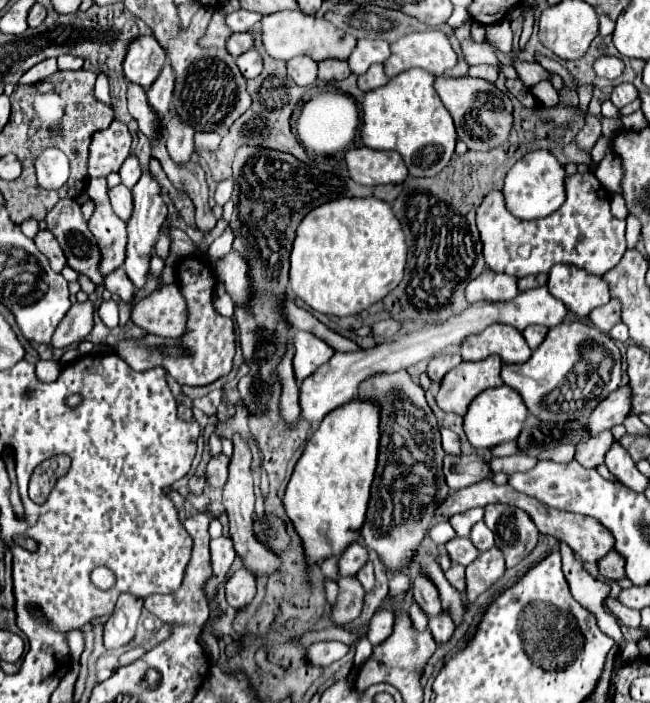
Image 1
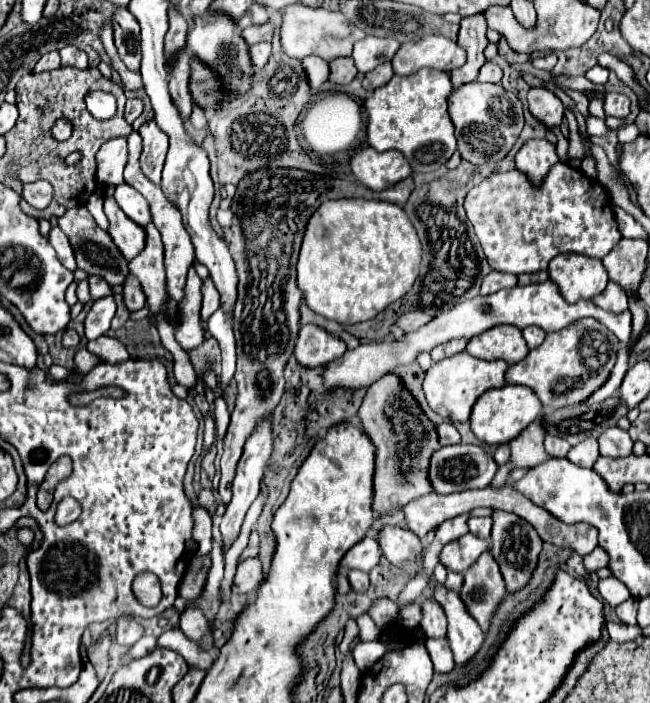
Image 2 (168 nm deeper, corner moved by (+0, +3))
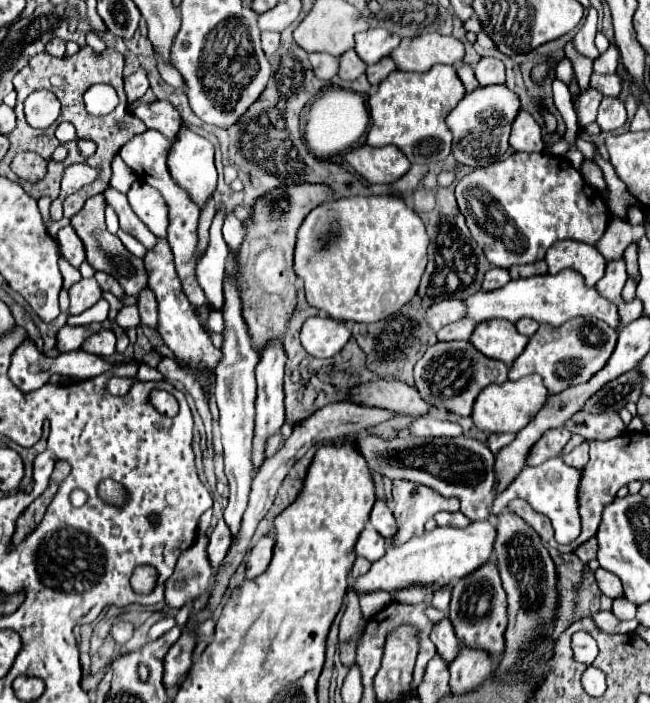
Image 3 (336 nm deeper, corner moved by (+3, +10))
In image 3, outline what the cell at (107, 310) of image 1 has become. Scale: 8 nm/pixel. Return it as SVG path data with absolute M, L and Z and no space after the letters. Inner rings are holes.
M101 299L91 309L83 311L79 315L69 315L67 323L69 325L91 325L95 321L105 321L107 319L107 313L109 313L109 303L105 299Z

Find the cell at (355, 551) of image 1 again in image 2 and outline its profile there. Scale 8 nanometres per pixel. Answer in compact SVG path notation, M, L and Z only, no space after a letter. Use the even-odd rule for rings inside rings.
M366 534L358 544L354 544L354 548L350 552L346 552L346 556L342 558L342 568L356 568L356 570L364 570L370 572L378 562L380 562L382 550L376 542L376 538L372 534Z

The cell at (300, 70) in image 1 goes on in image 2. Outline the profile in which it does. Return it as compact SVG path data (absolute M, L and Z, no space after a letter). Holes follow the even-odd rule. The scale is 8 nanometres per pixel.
M308 56L302 60L304 68L306 68L306 74L308 74L308 80L310 80L310 86L312 88L320 88L328 76L330 76L330 66L326 60L318 58L318 56Z

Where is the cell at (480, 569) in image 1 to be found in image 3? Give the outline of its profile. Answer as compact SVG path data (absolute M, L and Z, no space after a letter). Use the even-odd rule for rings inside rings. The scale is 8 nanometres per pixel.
M487 561L487 565L483 565L483 569L475 569L471 577L461 577L459 581L455 581L451 593L453 597L451 597L449 619L455 627L459 641L469 647L481 647L489 651L493 657L499 655L505 643L503 633L507 627L507 599L501 587L495 561Z

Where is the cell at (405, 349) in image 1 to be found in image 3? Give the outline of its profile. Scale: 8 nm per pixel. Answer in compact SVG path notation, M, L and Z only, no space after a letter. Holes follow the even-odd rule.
M565 269L557 275L547 273L547 275L535 275L527 279L509 281L503 289L479 291L479 293L469 295L467 299L463 299L463 305L465 305L465 317L477 323L487 321L487 319L507 319L511 323L517 323L519 319L529 317L529 319L535 319L537 323L549 323L553 327L559 327L565 321L579 317L579 315L597 317L605 321L607 325L611 325L613 329L617 329L621 323L617 305L603 299L593 287L585 287L583 277L575 273L573 269Z

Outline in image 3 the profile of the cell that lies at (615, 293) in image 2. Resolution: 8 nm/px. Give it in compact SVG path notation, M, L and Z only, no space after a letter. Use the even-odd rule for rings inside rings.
M619 259L619 261L613 261L613 263L607 263L607 269L605 269L605 275L603 279L595 285L595 289L599 291L601 297L607 297L609 301L613 301L615 305L621 303L621 289L627 281L627 273L625 273L625 261Z

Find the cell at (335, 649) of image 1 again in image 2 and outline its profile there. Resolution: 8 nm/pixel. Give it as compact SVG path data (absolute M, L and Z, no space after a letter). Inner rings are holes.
M380 640L376 642L356 642L354 646L354 662L360 666L362 672L366 672L368 668L374 666L376 660L380 660L380 656L384 656L390 648L386 648L386 644L382 644Z

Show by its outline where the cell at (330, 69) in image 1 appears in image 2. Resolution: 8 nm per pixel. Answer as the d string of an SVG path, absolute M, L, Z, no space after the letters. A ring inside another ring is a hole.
M338 58L330 62L330 82L334 84L350 84L356 74L358 70L352 58Z

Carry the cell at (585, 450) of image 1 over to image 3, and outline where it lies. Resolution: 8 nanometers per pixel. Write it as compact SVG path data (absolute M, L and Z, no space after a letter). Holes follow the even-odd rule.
M583 441L579 447L575 447L571 453L567 453L567 455L563 457L563 461L565 461L567 465L575 467L575 469L583 469L585 463L589 461L589 443Z

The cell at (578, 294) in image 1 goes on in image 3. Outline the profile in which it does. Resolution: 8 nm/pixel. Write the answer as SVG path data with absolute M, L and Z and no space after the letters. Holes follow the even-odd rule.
M559 241L551 245L545 261L549 265L549 273L575 269L585 277L587 287L595 287L595 283L603 277L607 265L603 255L593 245L579 241Z

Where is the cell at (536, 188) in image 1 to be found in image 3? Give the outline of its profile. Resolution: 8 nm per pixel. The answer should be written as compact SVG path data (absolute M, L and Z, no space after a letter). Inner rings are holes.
M521 111L517 115L509 143L515 151L523 151L523 153L541 153L545 149L541 127L527 111Z

